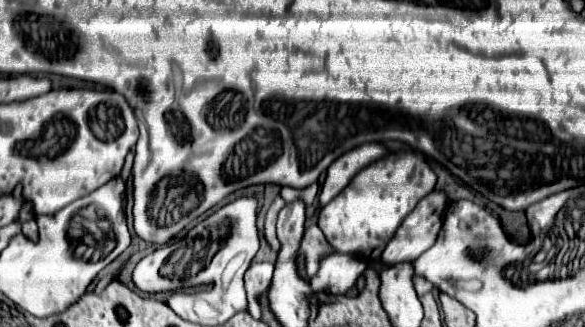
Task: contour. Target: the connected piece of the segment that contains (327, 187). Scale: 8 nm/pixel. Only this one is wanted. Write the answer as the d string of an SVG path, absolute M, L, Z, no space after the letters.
M363 144L339 156L327 170L327 178L321 186L321 204L327 204L331 198L335 198L361 168L385 154L387 150L381 144Z

